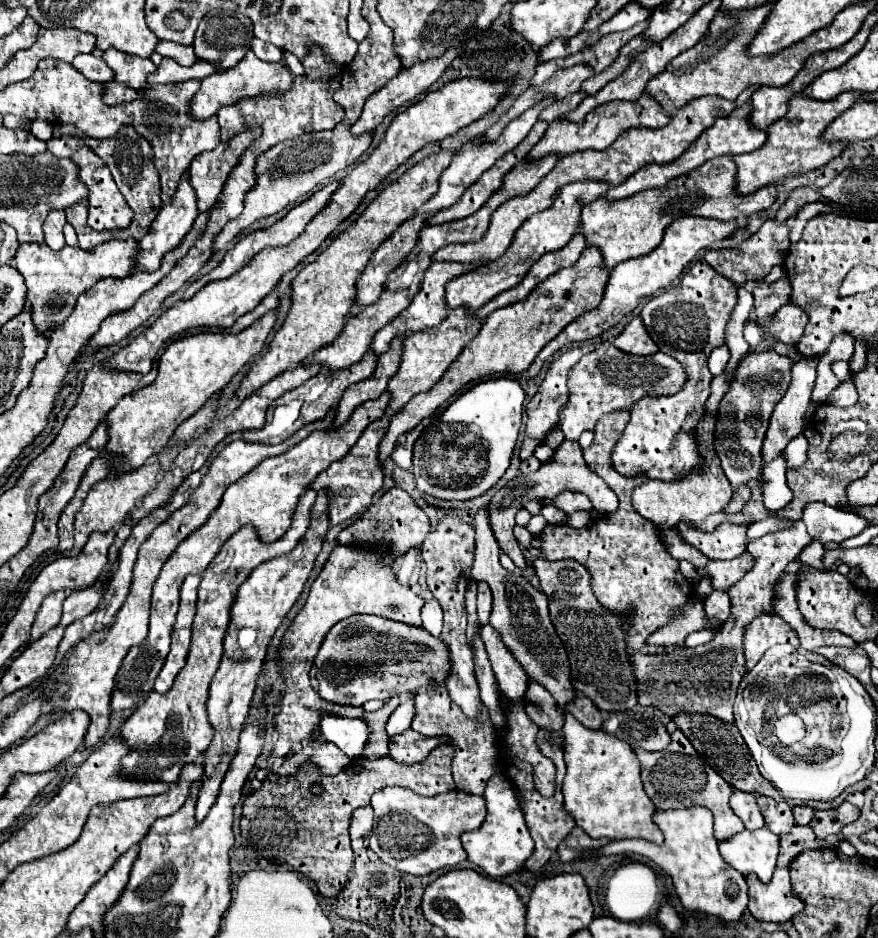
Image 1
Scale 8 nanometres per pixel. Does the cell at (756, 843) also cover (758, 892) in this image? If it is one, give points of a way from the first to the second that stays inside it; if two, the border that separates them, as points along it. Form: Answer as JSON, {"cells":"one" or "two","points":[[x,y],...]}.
{"cells":"two","points":[[746,877],[749,874],[754,874],[758,876],[761,882],[769,883],[776,867]]}

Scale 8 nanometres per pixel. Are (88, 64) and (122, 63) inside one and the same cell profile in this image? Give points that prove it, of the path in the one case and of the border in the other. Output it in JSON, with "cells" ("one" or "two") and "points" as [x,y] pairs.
{"cells":"two","points":[[102,58],[105,61],[105,64],[108,64],[109,68],[112,69],[113,79]]}

